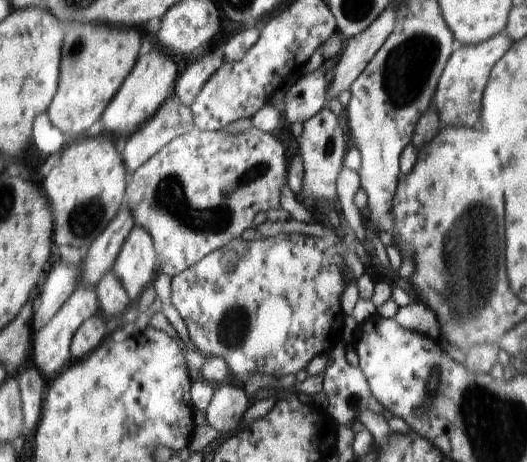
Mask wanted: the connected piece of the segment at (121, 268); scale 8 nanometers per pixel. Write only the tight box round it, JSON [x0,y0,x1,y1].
[113,225,155,302]

